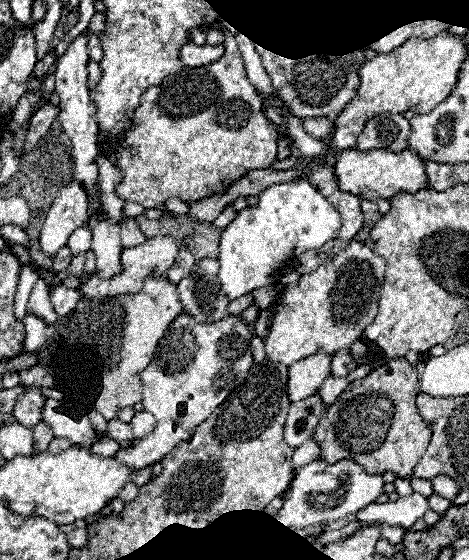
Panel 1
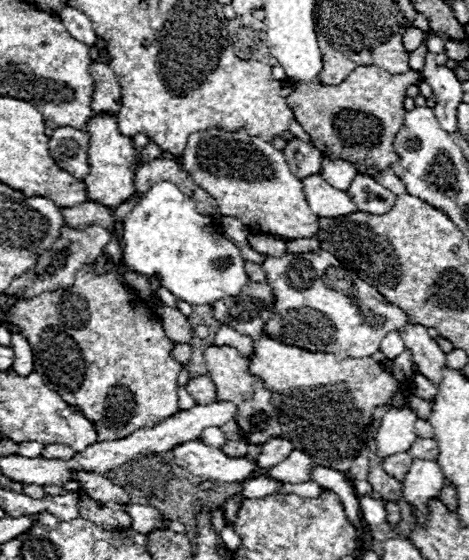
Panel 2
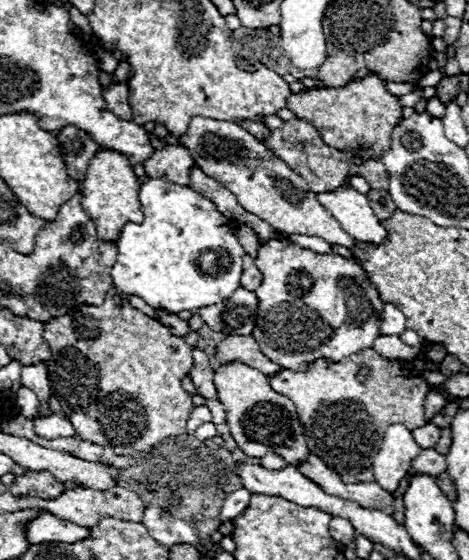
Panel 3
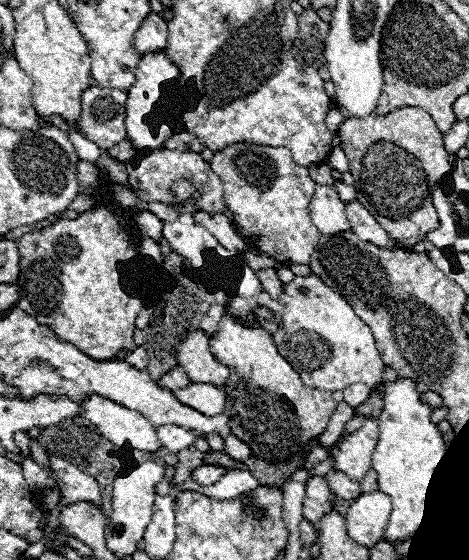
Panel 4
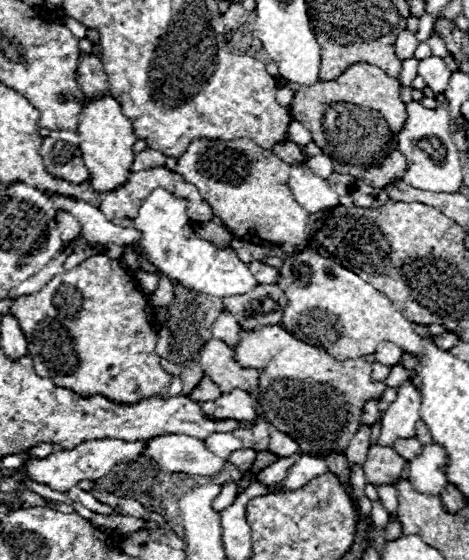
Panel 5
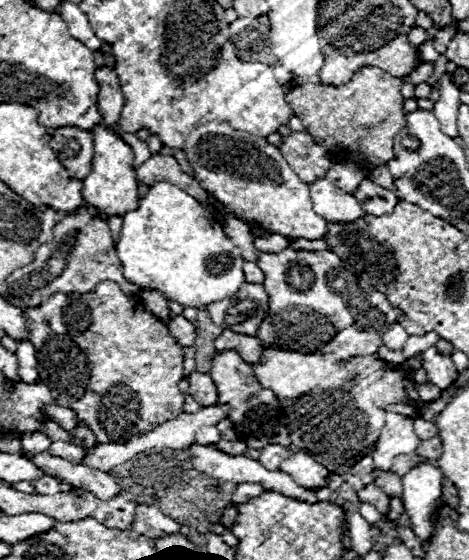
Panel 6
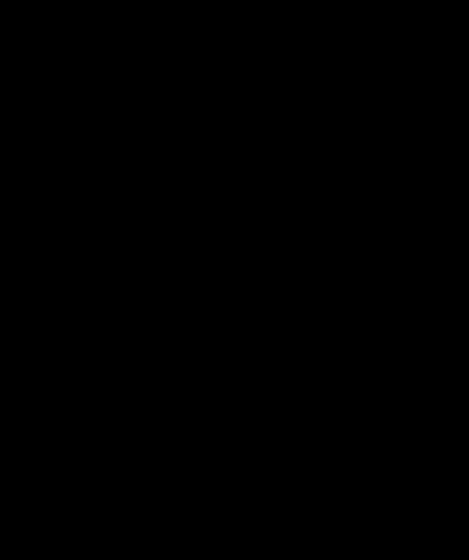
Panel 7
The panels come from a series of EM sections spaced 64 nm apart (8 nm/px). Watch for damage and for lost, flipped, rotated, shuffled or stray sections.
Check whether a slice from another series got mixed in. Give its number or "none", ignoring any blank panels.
none

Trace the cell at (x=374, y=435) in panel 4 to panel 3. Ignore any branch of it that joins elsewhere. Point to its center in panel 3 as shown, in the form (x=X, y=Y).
(x=399, y=448)

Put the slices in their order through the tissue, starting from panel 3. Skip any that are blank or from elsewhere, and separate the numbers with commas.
3, 6, 2, 1, 5, 4

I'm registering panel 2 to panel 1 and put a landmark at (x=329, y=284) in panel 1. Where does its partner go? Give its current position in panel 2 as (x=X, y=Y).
(x=225, y=186)

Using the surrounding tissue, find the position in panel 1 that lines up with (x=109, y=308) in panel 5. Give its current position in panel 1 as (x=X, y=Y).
(x=225, y=152)

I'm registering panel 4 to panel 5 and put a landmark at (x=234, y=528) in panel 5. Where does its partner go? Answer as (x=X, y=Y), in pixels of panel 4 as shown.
(x=162, y=517)

